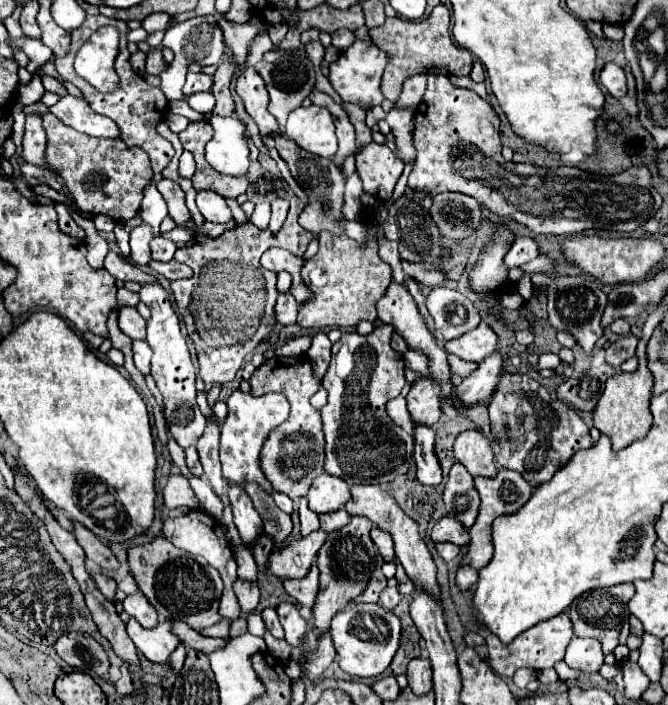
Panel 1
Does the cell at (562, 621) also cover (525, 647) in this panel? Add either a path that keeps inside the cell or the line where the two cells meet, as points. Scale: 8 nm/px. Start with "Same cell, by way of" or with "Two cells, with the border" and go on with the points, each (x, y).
Same cell, by way of (531, 638), (526, 645)

